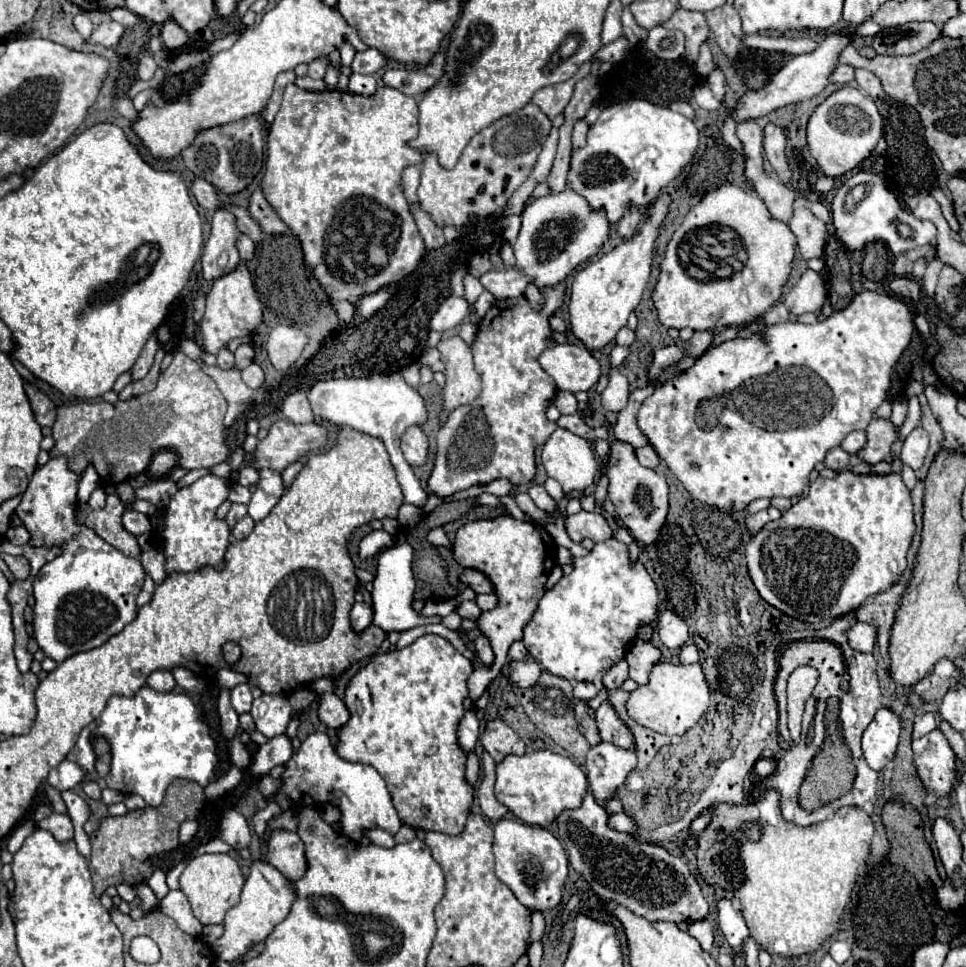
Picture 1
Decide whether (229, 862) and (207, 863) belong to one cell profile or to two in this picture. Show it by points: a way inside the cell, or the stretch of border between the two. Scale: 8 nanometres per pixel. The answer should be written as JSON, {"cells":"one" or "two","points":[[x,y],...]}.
{"cells":"one","points":[[218,866]]}

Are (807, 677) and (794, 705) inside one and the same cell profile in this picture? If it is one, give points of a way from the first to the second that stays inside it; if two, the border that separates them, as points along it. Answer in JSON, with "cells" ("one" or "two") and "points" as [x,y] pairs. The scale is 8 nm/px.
{"cells":"one","points":[[791,689]]}

